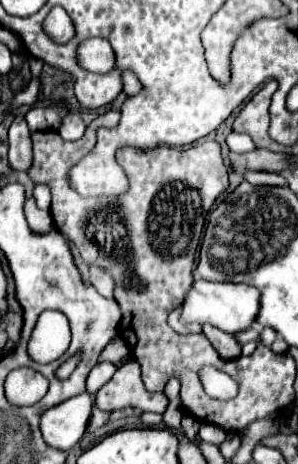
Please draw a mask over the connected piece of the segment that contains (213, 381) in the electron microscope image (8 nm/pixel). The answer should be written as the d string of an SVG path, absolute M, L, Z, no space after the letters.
M204 366L198 376L200 376L200 382L204 386L204 392L210 398L230 400L230 398L234 398L238 394L238 382L230 374L222 372L222 370L214 368L214 366Z

